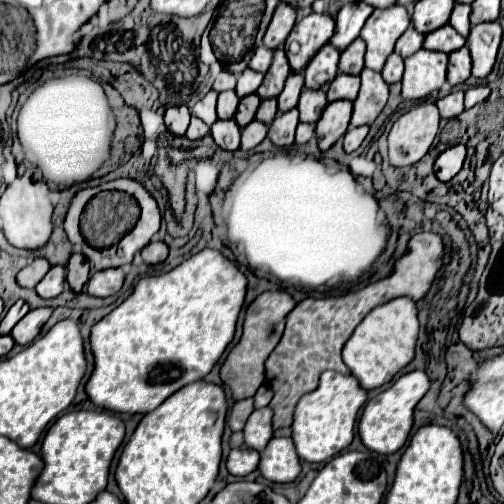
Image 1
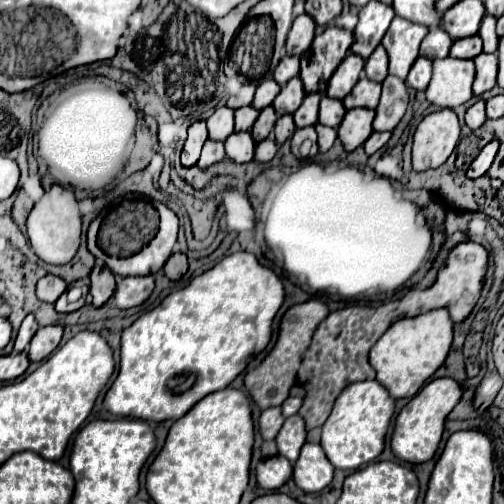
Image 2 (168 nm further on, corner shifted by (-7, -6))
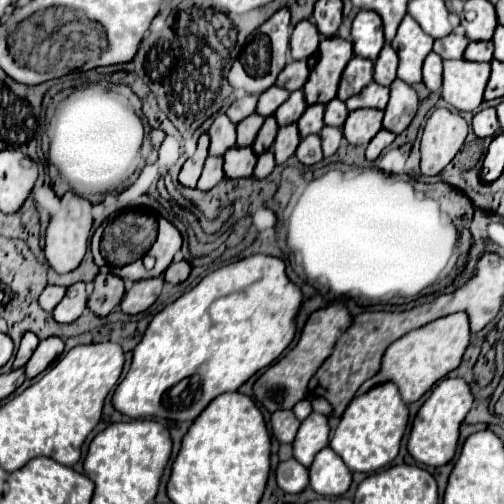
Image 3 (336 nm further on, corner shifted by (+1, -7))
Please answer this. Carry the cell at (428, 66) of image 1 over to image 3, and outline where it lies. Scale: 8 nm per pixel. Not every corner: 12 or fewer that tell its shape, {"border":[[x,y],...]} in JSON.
{"border":[[444,61],[442,99],[458,111],[482,103],[490,63]]}

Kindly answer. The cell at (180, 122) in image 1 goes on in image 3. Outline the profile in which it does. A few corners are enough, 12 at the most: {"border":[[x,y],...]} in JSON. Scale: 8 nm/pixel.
{"border":[[208,135],[198,137],[198,147],[180,169],[178,181],[196,187],[208,155]]}

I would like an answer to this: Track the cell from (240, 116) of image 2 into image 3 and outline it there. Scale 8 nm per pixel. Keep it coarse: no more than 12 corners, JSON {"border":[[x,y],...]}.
{"border":[[252,113],[236,123],[236,143],[252,145],[264,119]]}

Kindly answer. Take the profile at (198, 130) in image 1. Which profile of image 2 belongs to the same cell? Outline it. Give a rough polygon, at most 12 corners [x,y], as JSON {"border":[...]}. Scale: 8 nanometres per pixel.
{"border":[[208,140],[198,168],[226,160],[224,144]]}

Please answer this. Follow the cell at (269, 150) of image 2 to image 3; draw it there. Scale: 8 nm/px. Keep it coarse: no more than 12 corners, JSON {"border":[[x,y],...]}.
{"border":[[272,151],[258,155],[254,175],[258,179],[272,173]]}

